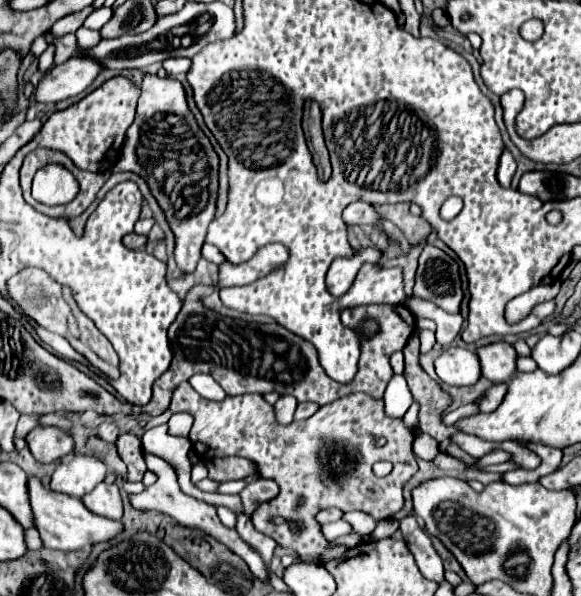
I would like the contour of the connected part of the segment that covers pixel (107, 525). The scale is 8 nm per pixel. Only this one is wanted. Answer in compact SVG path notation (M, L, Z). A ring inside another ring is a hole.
M29 476L27 482L29 488L29 502L33 510L33 526L41 534L41 542L45 548L51 550L79 550L85 546L91 546L95 542L111 540L123 530L123 524L117 520L101 518L89 512L79 498L71 498L67 494L57 494L49 486L43 486L37 476Z

